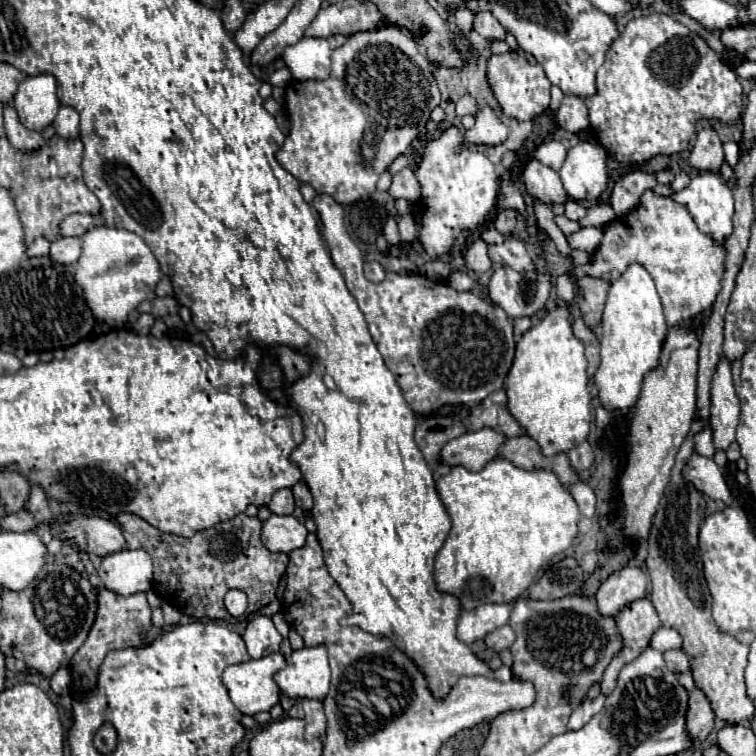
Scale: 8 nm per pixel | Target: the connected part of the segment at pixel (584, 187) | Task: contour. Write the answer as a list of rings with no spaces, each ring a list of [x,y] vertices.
[[[580,141],[568,151],[558,175],[572,199],[596,201],[608,183],[604,147],[598,143]]]

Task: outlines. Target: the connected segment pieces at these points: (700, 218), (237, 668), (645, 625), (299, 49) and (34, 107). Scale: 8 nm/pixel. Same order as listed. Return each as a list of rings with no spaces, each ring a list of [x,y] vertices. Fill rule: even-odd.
[[[702,171],[702,173],[698,173],[696,177],[690,179],[690,185],[686,189],[682,189],[680,193],[672,193],[672,199],[676,203],[682,203],[688,209],[688,213],[692,215],[698,229],[712,235],[716,241],[724,241],[732,233],[734,197],[732,197],[732,191],[730,191],[730,187],[724,181],[720,171]]]
[[[272,653],[262,659],[250,659],[248,663],[230,665],[224,669],[224,685],[228,687],[232,703],[244,713],[244,715],[256,715],[260,711],[270,711],[280,701],[280,689],[274,681],[274,675],[284,669],[284,655]]]
[[[648,597],[636,599],[636,601],[628,603],[624,609],[620,609],[618,615],[616,615],[616,625],[620,629],[620,635],[622,635],[626,647],[608,665],[608,669],[604,673],[604,679],[600,683],[600,693],[602,695],[610,695],[614,691],[620,669],[626,663],[634,661],[644,651],[644,647],[648,647],[650,637],[654,635],[654,631],[662,627],[660,619],[658,619],[658,613],[656,613],[656,609],[654,609],[654,605]]]
[[[302,37],[296,45],[288,45],[282,53],[284,63],[288,65],[294,79],[328,79],[330,75],[330,55],[326,39]]]
[[[48,73],[24,77],[14,95],[14,107],[24,127],[42,131],[54,121],[56,111],[60,109],[60,101],[56,97],[56,79]]]

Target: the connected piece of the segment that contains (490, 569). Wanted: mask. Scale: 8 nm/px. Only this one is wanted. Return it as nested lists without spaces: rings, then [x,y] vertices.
[[[506,459],[488,463],[482,471],[474,473],[458,465],[436,481],[438,495],[452,519],[452,529],[436,553],[436,585],[440,591],[452,593],[460,599],[466,611],[484,603],[512,603],[534,582],[539,571],[554,555],[572,547],[578,537],[580,509],[570,491],[560,479],[546,469],[520,469]]]

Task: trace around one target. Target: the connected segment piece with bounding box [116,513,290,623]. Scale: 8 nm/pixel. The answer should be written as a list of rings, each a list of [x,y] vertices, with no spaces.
[[[118,513],[116,519],[124,531],[126,547],[144,549],[152,555],[154,591],[164,601],[178,605],[186,615],[196,619],[226,619],[238,623],[238,617],[232,617],[224,607],[224,595],[230,589],[240,589],[248,595],[246,615],[266,607],[276,597],[276,589],[290,561],[286,553],[272,553],[262,545],[262,521],[258,517],[248,517],[246,513],[224,521],[218,529],[204,529],[192,539],[166,535],[132,513]]]

